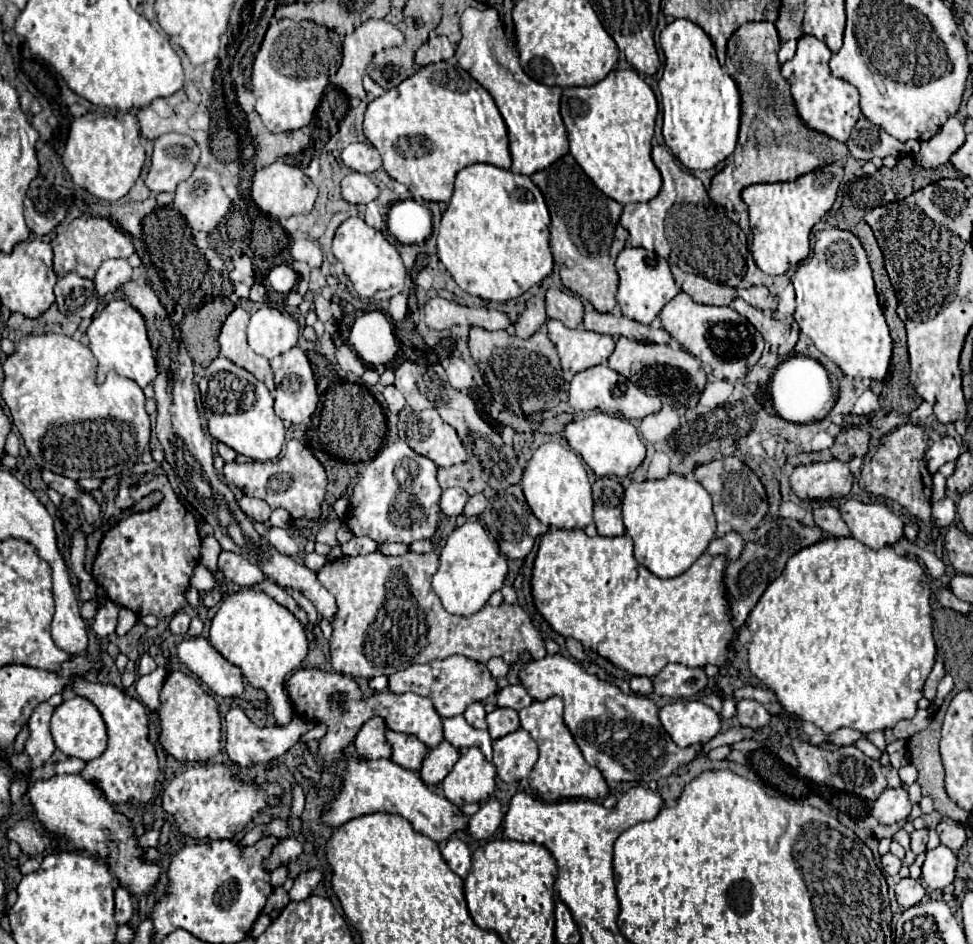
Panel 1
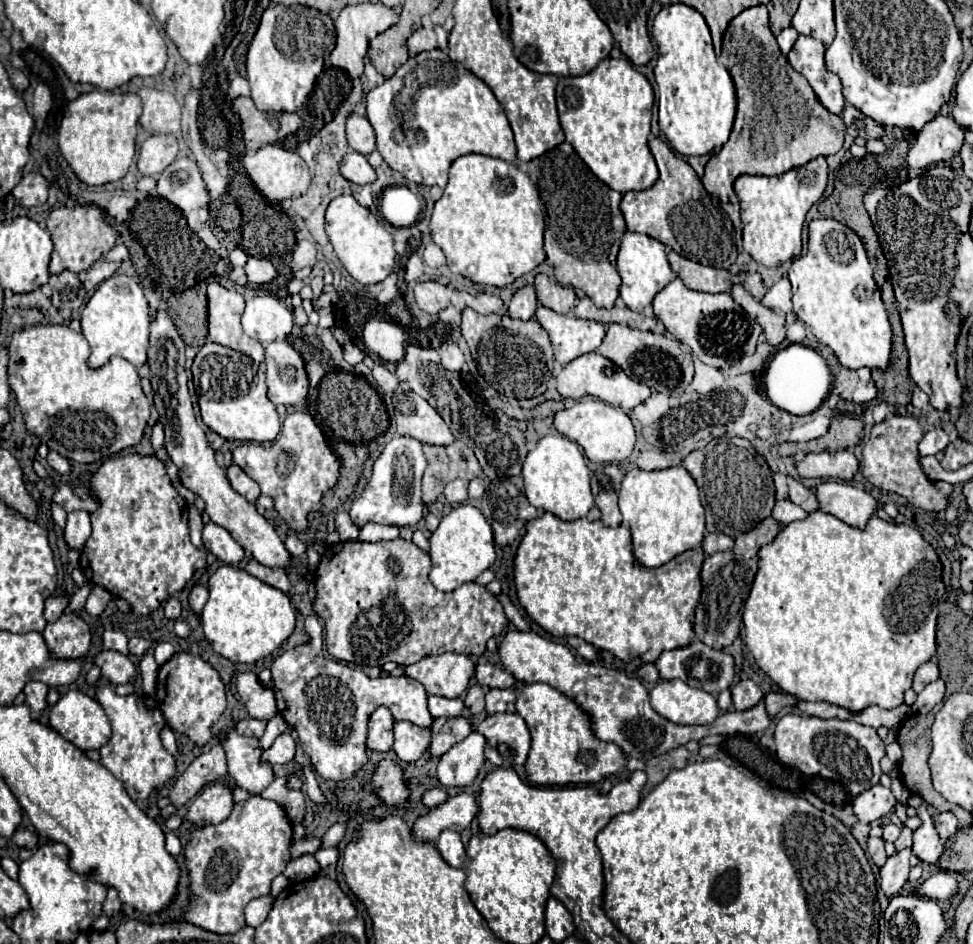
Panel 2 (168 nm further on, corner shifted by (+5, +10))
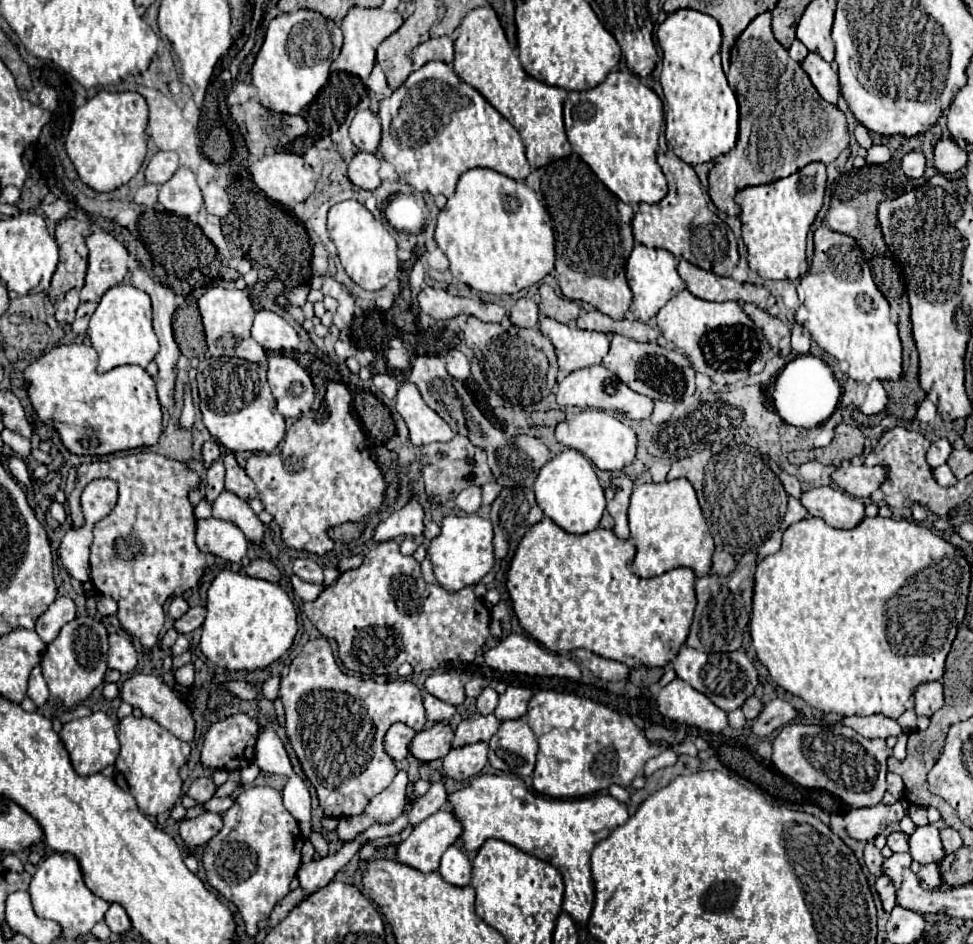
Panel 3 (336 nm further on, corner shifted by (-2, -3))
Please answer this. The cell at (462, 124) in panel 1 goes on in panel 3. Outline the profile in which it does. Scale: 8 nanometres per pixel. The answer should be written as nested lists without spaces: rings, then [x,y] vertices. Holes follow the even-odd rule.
[[[427,62],[419,70],[411,72],[409,78],[393,92],[393,96],[385,98],[381,102],[379,120],[381,120],[381,126],[383,126],[383,136],[381,136],[381,144],[379,144],[379,152],[381,152],[383,160],[393,164],[397,174],[401,178],[405,178],[419,192],[429,192],[433,196],[443,194],[443,196],[449,198],[455,192],[455,184],[457,184],[459,176],[463,172],[467,172],[469,168],[477,168],[477,166],[491,168],[491,170],[495,170],[499,174],[505,174],[513,180],[525,180],[527,174],[531,172],[531,168],[527,164],[527,158],[525,158],[525,148],[523,148],[519,132],[477,90],[473,90],[471,86],[461,82],[457,78],[457,74],[453,72],[453,66],[449,66],[445,62]],[[437,92],[439,92],[439,96],[447,94],[447,96],[443,96],[443,102],[445,102],[443,106],[447,106],[449,100],[455,98],[455,96],[449,98],[449,94],[457,94],[457,98],[463,98],[467,102],[463,102],[461,108],[443,116],[441,110],[431,110],[429,108],[429,96],[433,96]]]

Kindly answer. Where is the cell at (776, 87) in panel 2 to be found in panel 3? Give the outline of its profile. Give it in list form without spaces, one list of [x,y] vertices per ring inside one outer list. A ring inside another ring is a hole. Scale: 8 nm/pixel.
[[[771,12],[759,14],[739,36],[731,50],[731,70],[727,80],[739,98],[741,118],[751,124],[749,128],[741,120],[737,146],[719,156],[709,172],[709,196],[727,216],[739,216],[739,206],[733,200],[739,190],[791,176],[809,162],[829,164],[849,146],[845,114],[819,96],[801,64],[791,60],[789,52],[775,40],[771,32]],[[747,64],[765,64],[775,68],[767,68],[769,72],[765,72],[765,76],[755,72],[749,76],[753,80],[747,82]],[[757,76],[767,78],[767,82],[755,80]],[[747,134],[751,134],[749,140]]]

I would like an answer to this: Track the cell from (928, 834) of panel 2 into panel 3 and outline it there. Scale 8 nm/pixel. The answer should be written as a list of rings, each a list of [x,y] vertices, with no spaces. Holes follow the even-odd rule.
[[[935,824],[927,826],[917,826],[915,832],[909,836],[909,854],[913,860],[919,864],[929,864],[929,862],[941,862],[945,852],[941,846],[939,838],[939,828]]]

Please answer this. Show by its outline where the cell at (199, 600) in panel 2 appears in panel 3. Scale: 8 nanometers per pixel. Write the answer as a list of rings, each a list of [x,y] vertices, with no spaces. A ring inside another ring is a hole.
[[[199,606],[197,608],[189,608],[187,614],[183,614],[183,618],[175,620],[175,630],[183,632],[183,634],[193,632],[203,624],[203,620],[205,620],[205,608],[199,608]]]

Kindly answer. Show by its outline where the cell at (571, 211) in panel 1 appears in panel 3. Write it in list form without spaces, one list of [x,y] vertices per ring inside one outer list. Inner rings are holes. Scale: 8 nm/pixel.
[[[577,154],[541,168],[539,184],[555,226],[555,278],[563,296],[587,302],[613,320],[621,320],[631,306],[625,264],[633,250],[633,210],[621,204]]]

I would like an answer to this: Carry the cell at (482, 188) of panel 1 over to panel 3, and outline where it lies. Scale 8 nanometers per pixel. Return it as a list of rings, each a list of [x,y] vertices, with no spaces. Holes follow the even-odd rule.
[[[471,168],[461,174],[455,194],[437,216],[435,238],[439,248],[449,258],[451,274],[459,282],[489,294],[515,294],[543,280],[555,265],[554,230],[541,198],[525,182],[517,182],[489,168]]]

